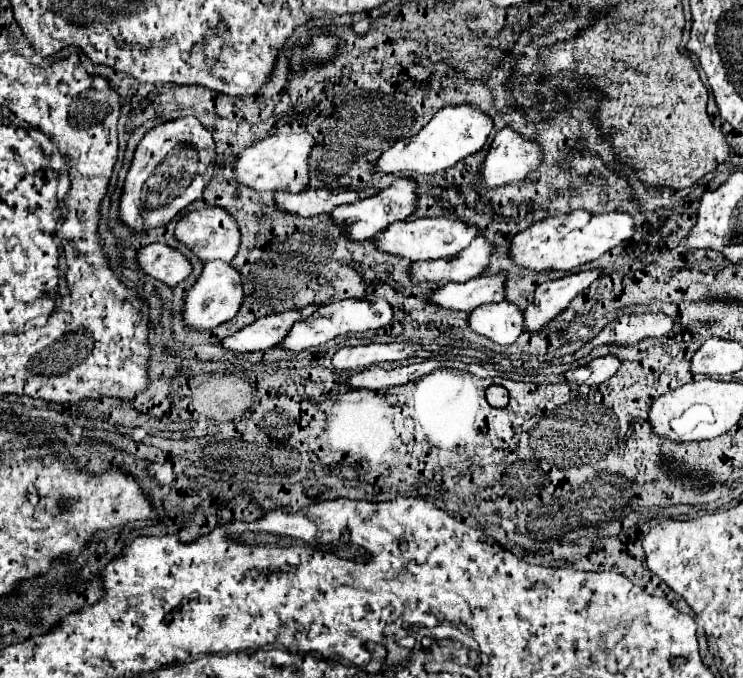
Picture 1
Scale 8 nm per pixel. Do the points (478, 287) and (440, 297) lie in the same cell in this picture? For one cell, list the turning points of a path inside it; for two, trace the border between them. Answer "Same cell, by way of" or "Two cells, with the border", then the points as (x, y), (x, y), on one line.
Same cell, by way of (459, 296)

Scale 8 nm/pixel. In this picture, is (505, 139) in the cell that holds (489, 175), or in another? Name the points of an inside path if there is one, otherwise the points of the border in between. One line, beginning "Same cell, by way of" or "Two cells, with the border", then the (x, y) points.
Same cell, by way of (512, 154)

